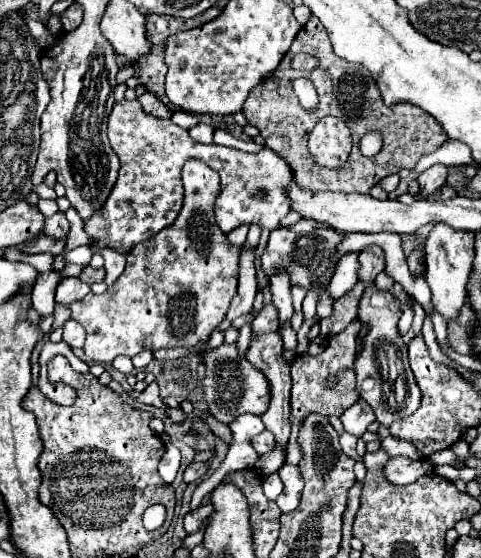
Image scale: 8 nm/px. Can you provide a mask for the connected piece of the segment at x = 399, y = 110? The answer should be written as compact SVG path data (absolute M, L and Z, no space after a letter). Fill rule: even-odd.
M311 16L309 22L299 30L289 52L279 62L277 70L271 76L267 76L263 82L259 82L255 90L249 92L243 104L243 114L247 116L249 124L261 130L267 148L283 156L283 160L295 170L295 182L299 182L299 186L307 190L317 190L317 192L331 190L331 192L369 194L369 190L375 184L379 184L381 178L389 174L399 174L401 168L413 170L421 156L435 152L447 140L447 134L443 134L439 122L435 122L435 118L431 118L431 114L427 114L425 110L419 110L419 106L413 106L409 102L385 106L369 70L335 56L323 24L315 16ZM299 52L317 56L319 68L313 72L291 70L291 58ZM297 78L309 78L315 84L317 94L321 98L319 110L315 114L307 114L303 108L297 106L297 98L293 92L293 80ZM323 116L339 116L349 126L351 136L363 136L371 130L381 132L383 136L381 152L373 158L365 158L363 154L353 156L351 150L347 162L341 168L319 166L307 148L307 138Z

